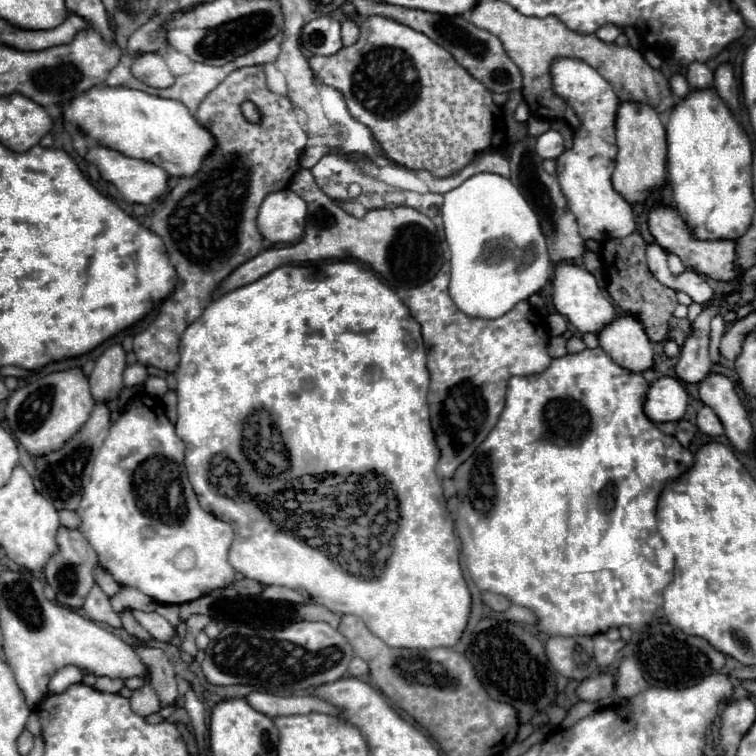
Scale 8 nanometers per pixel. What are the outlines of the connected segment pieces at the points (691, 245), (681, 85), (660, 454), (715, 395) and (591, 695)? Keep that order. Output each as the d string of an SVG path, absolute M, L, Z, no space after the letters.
M656 205L650 215L648 215L648 227L652 231L652 235L656 237L656 243L660 247L664 247L668 253L674 253L682 259L682 263L688 267L694 267L698 273L704 273L712 279L720 279L720 281L730 281L736 277L736 269L734 269L734 243L732 241L696 241L690 237L688 227L684 225L684 221L680 219L680 215L670 209L670 207L662 207Z
M674 75L674 77L670 79L670 87L672 87L674 95L680 97L680 99L690 93L690 85L688 85L688 81L686 81L682 75Z
M600 347L596 349L584 349L580 353L574 353L574 355L564 355L564 357L556 357L552 359L552 365L542 371L540 375L524 375L524 377L510 377L508 381L508 391L506 391L506 407L496 423L496 427L490 431L490 435L484 439L484 443L474 451L474 455L462 463L454 475L454 483L456 483L456 489L458 489L458 497L460 497L460 507L458 507L458 515L460 519L456 519L456 529L458 529L458 535L460 535L460 541L462 541L462 553L466 555L466 565L468 565L468 571L470 571L470 577L472 581L482 589L482 591L492 591L492 593L498 593L498 595L504 595L508 597L512 603L516 605L524 605L528 609L532 609L536 615L538 615L538 629L546 635L598 635L598 633L606 633L610 627L622 627L622 625L628 625L630 629L638 631L642 625L650 623L650 619L654 617L654 611L662 605L662 589L672 581L672 571L674 571L674 555L668 551L668 547L664 545L664 541L660 539L658 535L658 529L656 529L656 501L658 501L658 495L664 487L664 483L680 477L694 461L694 455L682 447L678 443L676 437L670 437L670 435L664 435L644 413L642 413L642 397L646 395L648 391L648 381L640 375L640 373L632 373L632 371L626 371L624 367L616 365Z
M710 373L706 379L702 379L702 383L698 383L698 393L700 401L712 407L714 413L722 419L724 433L730 439L730 443L736 449L746 451L752 435L752 425L748 421L746 409L742 407L732 387L732 381L726 375Z
M598 673L596 677L588 677L588 679L584 679L582 683L580 683L580 687L578 687L578 697L580 699L584 699L584 701L602 701L602 699L606 699L606 697L610 697L614 693L614 677L610 675L610 673Z

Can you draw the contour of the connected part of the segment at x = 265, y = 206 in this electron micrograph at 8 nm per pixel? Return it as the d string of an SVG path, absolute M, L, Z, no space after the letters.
M290 189L266 195L258 213L258 229L272 243L296 243L306 227L306 201Z

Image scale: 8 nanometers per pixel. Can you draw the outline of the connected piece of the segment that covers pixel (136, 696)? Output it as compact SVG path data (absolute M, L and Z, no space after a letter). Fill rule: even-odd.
M150 685L136 689L130 697L130 703L132 703L132 711L140 717L148 717L162 709L162 705L158 703L158 693Z

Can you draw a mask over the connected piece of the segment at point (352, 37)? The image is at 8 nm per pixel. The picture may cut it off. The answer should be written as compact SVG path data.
M352 19L342 21L342 43L344 45L354 45L358 41L358 35L360 35L360 27L356 21Z

